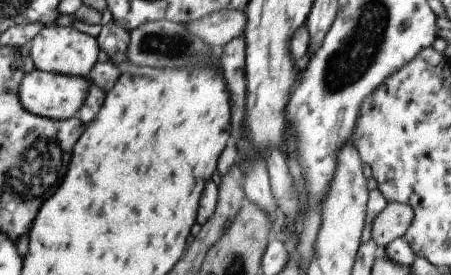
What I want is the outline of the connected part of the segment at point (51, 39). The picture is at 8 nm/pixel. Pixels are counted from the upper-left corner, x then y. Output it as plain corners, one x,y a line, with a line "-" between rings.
56,24
45,25
31,39
26,48
34,69
46,73
87,78
93,65
102,59
97,41
85,33
79,33
73,27
59,27

